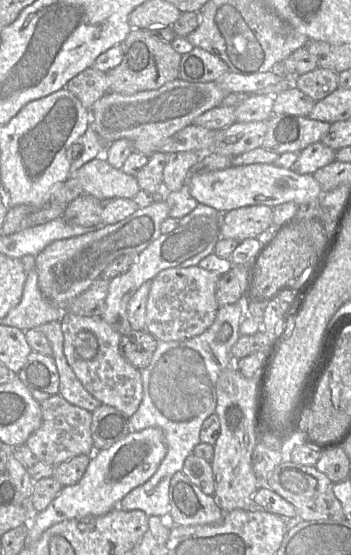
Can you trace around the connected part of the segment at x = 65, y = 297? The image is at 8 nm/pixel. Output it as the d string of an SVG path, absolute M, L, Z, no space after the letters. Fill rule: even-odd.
M164 199L155 200L146 208L140 208L127 218L109 225L102 225L97 230L76 237L56 240L36 256L36 270L39 287L44 296L59 308L66 309L70 302L86 291L103 271L119 256L137 256L161 234L161 224L169 217L170 207Z

